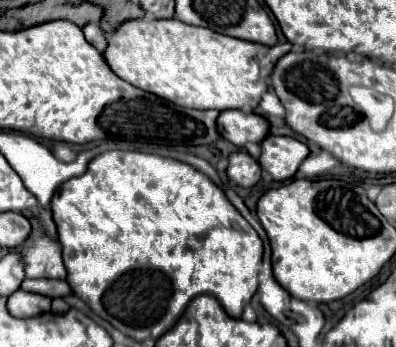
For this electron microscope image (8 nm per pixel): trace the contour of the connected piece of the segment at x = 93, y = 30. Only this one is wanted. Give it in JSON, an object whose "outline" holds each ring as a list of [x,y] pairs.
{"outline":[[[86,24],[86,26],[82,28],[82,32],[84,32],[86,40],[88,40],[94,48],[98,48],[100,52],[104,50],[104,46],[106,46],[106,38],[104,38],[104,32],[100,30],[98,24]]]}

